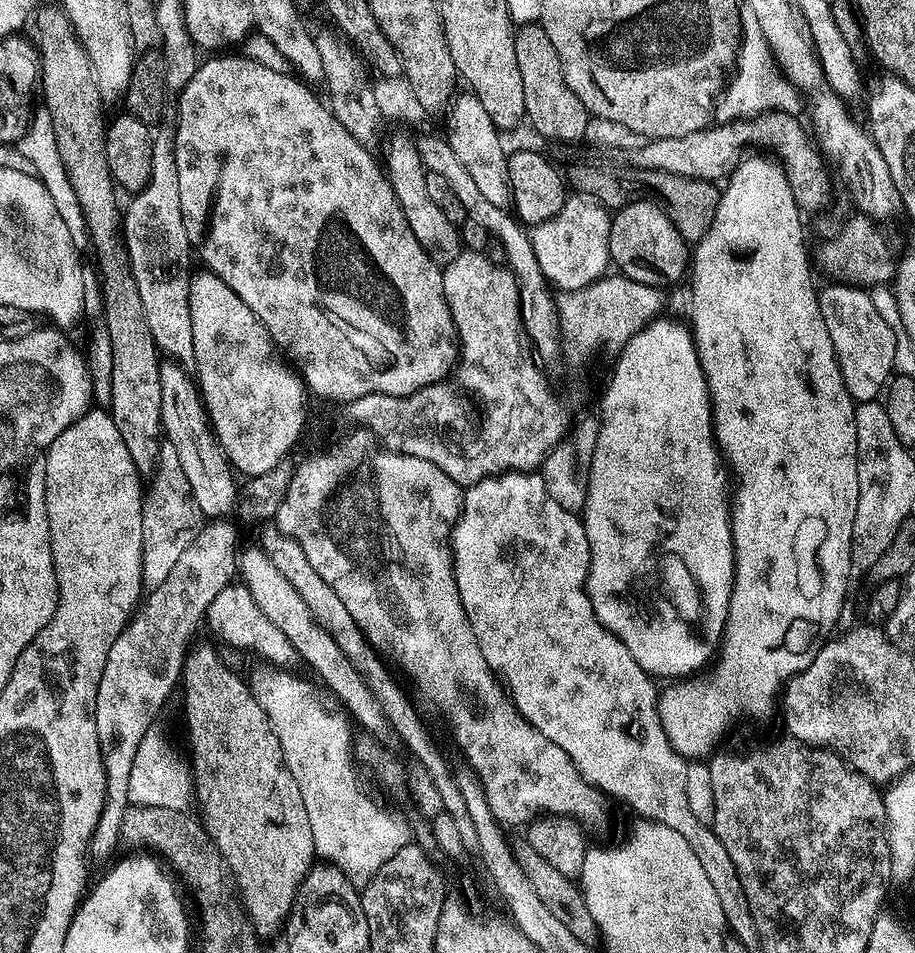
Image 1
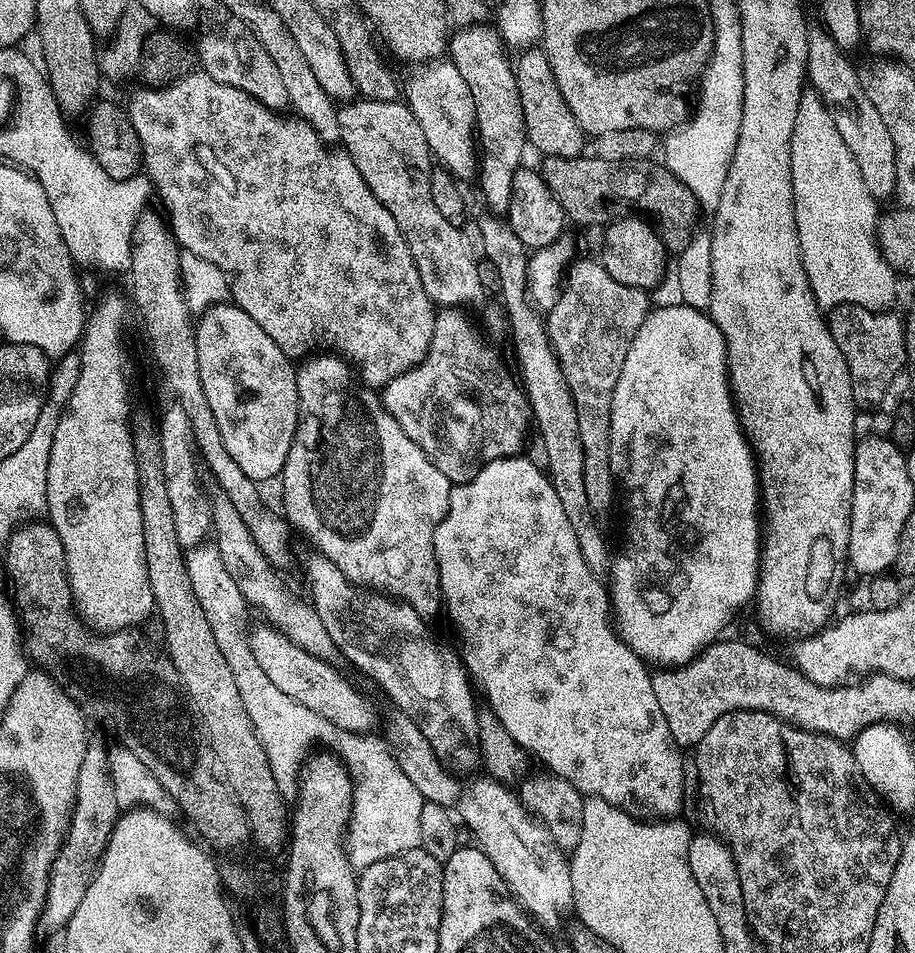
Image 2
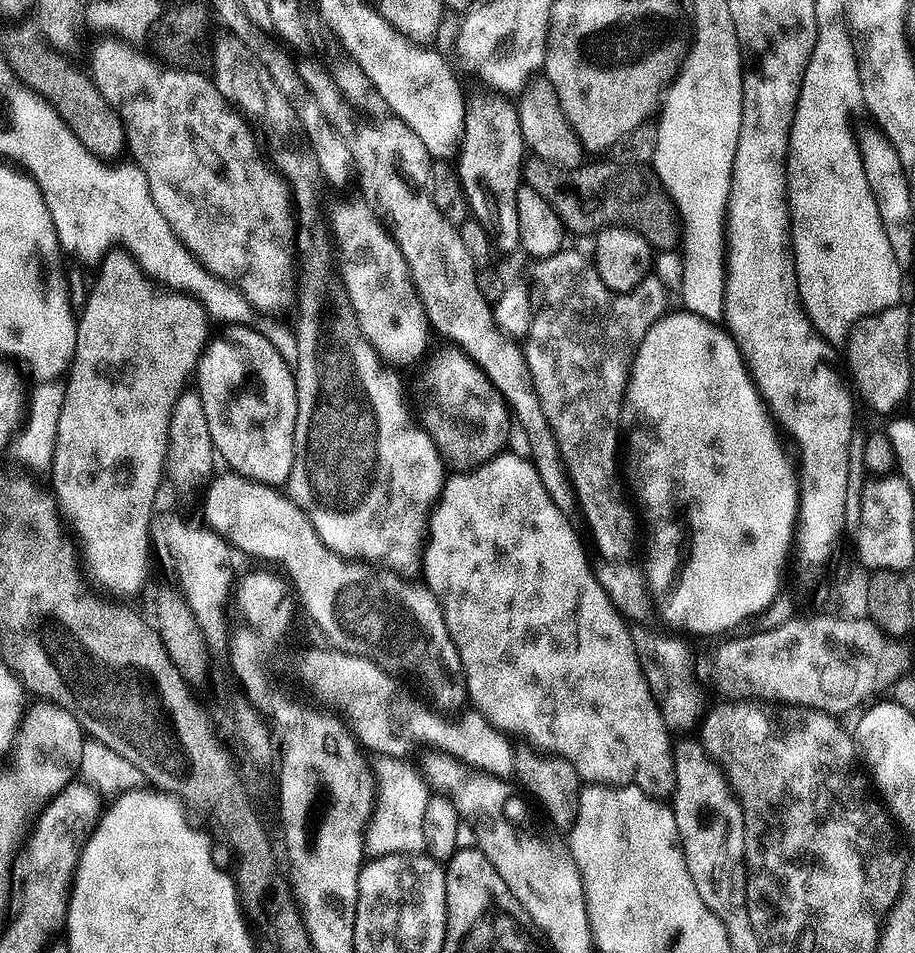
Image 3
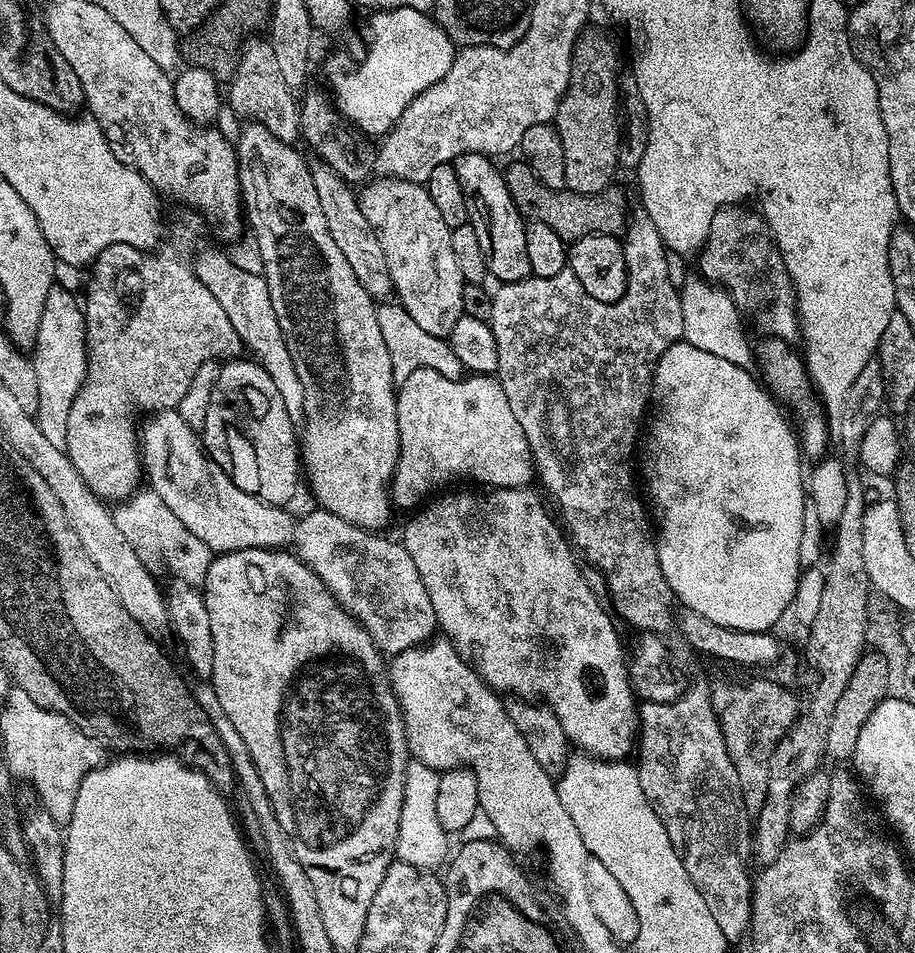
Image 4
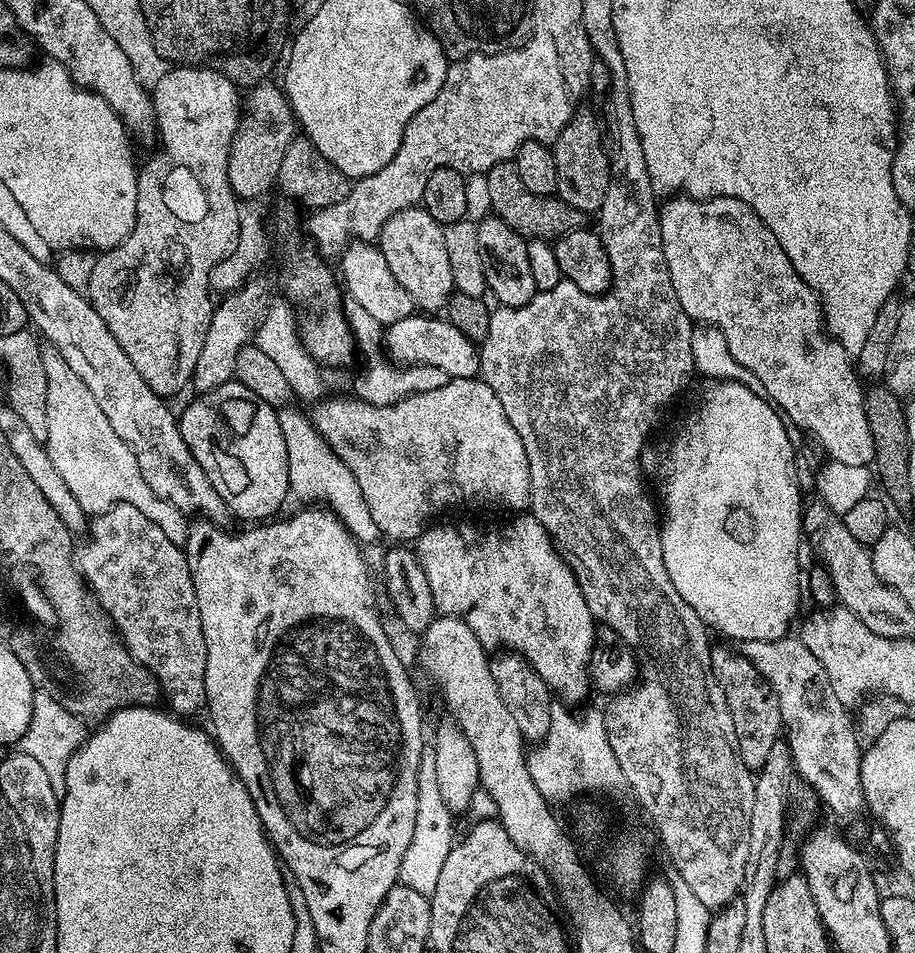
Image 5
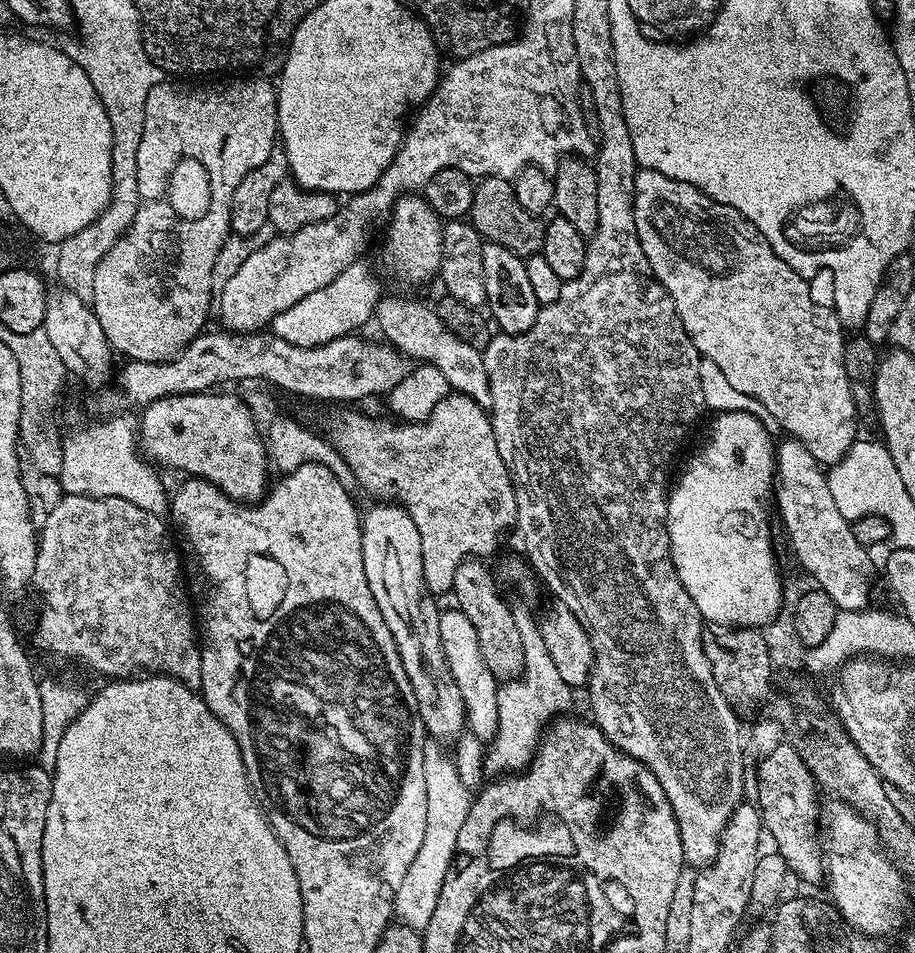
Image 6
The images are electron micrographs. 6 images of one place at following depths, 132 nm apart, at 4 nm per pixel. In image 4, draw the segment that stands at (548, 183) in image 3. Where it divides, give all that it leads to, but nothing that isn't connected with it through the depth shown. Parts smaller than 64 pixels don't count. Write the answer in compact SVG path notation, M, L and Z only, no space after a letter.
M516 158L509 168L505 167L503 173L506 190L510 190L510 198L514 198L514 206L521 216L546 222L546 226L566 242L599 232L607 236L620 234L624 228L624 196L616 186L609 186L598 194L578 194L565 187L548 188L520 158Z

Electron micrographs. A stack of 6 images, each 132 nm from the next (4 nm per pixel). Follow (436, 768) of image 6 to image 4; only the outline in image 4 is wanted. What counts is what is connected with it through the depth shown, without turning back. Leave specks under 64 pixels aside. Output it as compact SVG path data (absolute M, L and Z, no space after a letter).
M409 759L402 798L402 818L398 818L398 838L396 839L395 859L401 864L415 868L436 870L449 859L449 833L445 832L442 822L438 822L438 782L440 772L426 766L421 760Z

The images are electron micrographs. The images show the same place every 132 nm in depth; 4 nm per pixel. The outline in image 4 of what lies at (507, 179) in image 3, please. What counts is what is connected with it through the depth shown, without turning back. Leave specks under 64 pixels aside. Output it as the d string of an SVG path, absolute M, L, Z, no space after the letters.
M467 152L454 161L458 183L462 185L462 194L466 194L468 223L474 226L474 234L478 234L488 276L497 276L497 281L509 284L528 279L532 271L526 255L525 217L514 206L514 198L510 198L510 190L506 190L504 173L499 167L496 169L496 164L493 157L480 152Z

